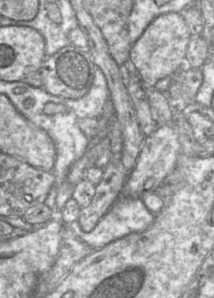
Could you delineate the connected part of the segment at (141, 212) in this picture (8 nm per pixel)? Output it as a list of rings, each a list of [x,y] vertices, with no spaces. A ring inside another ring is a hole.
[[[119,196],[92,231],[84,232],[78,220],[64,226],[95,250],[128,234],[147,230],[155,216],[140,198]]]

